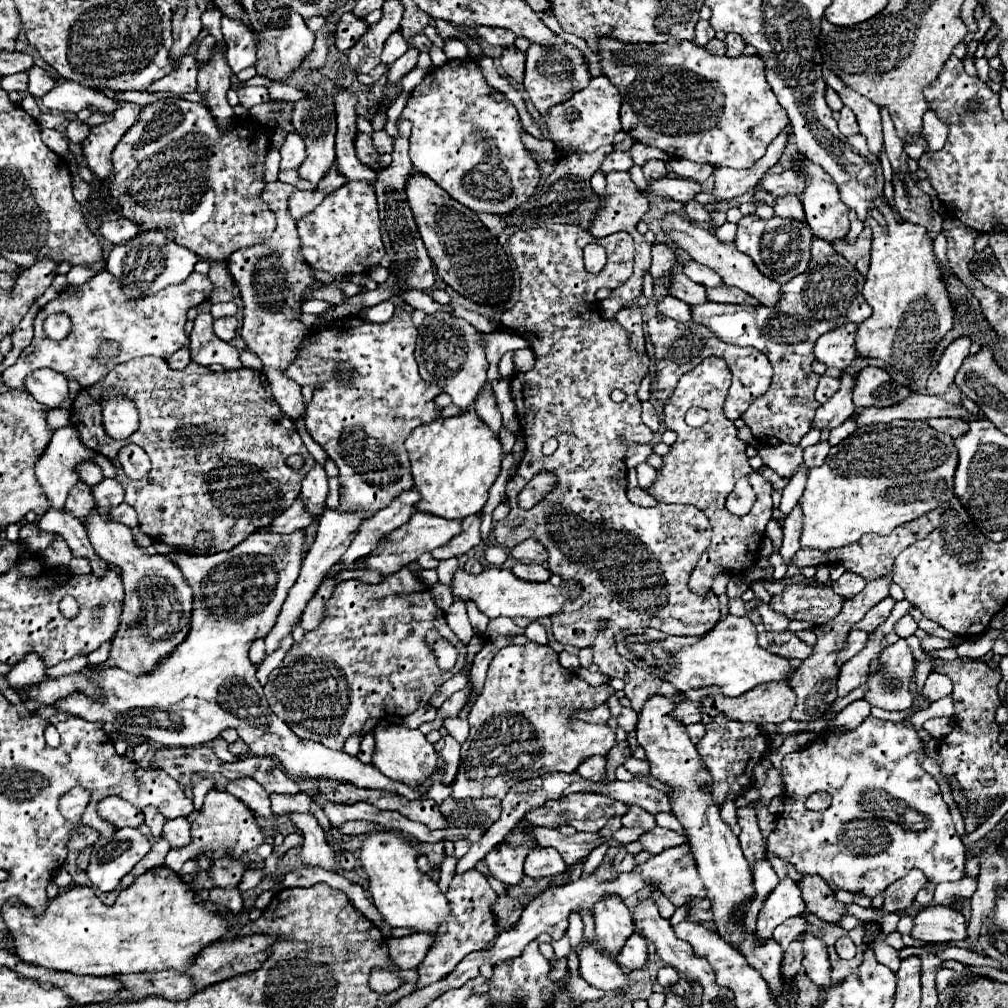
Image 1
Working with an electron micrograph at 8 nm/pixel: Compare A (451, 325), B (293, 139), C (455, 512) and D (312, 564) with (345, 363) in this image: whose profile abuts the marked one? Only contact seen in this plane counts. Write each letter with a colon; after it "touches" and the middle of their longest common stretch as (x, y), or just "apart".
A: touches (418, 367)
B: apart
C: touches (406, 449)
D: touches (353, 512)

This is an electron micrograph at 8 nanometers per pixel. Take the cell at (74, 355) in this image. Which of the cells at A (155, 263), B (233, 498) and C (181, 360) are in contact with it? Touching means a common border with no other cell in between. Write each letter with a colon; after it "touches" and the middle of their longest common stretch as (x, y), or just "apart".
A: touches (161, 288)
B: touches (124, 362)
C: touches (176, 351)

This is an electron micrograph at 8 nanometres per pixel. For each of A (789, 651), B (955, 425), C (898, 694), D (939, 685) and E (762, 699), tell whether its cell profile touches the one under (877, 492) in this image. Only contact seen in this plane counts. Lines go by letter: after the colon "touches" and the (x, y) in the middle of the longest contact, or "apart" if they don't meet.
A: apart
B: touches (939, 430)
C: apart
D: apart
E: apart

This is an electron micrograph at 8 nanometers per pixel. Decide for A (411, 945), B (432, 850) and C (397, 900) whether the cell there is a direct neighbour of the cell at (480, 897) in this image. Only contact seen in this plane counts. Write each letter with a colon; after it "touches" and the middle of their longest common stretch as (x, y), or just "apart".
A: touches (426, 954)
B: apart
C: touches (446, 917)

